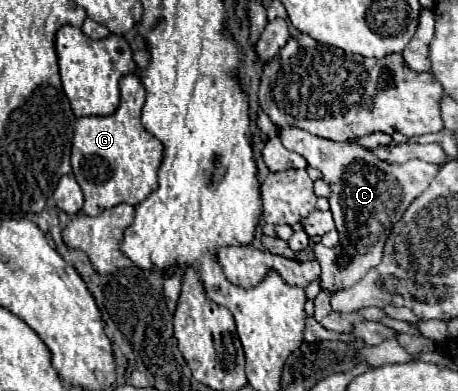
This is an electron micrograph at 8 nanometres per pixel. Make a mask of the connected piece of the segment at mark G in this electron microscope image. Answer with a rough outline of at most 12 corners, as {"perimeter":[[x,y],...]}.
{"perimeter":[[145,89],[75,123],[71,165],[87,215],[157,189],[163,143],[141,123]]}

